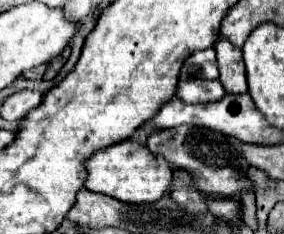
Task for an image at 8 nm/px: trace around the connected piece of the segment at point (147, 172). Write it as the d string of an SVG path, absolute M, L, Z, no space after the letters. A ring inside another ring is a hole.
M124 140L120 144L114 144L106 150L96 152L86 162L86 168L88 168L88 180L84 186L88 190L108 194L122 202L134 202L134 204L156 202L170 188L170 182L174 176L170 164L164 162L160 154L152 154L146 146L134 140Z

